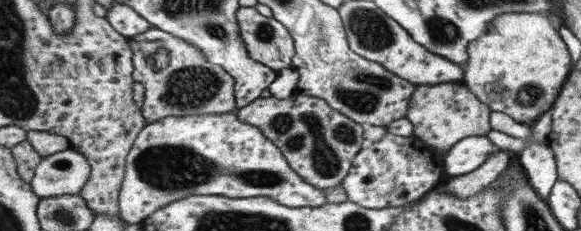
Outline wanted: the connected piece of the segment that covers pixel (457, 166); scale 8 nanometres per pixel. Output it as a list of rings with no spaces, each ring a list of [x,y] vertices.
[[[473,136],[459,141],[444,157],[447,179],[467,175],[502,149],[489,136]]]

